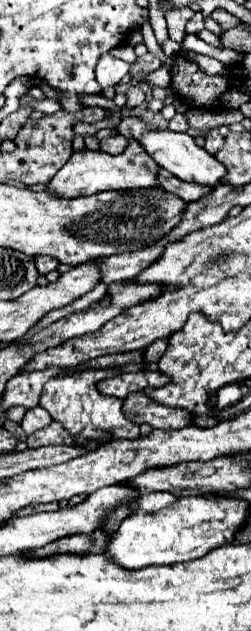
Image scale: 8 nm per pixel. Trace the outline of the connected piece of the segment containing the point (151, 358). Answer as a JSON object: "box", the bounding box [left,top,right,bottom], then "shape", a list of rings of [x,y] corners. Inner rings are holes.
{"box":[144,340,166,362],"shape":[[[156,340],[152,346],[148,346],[144,350],[144,362],[158,362],[160,354],[166,350],[166,340]]]}

